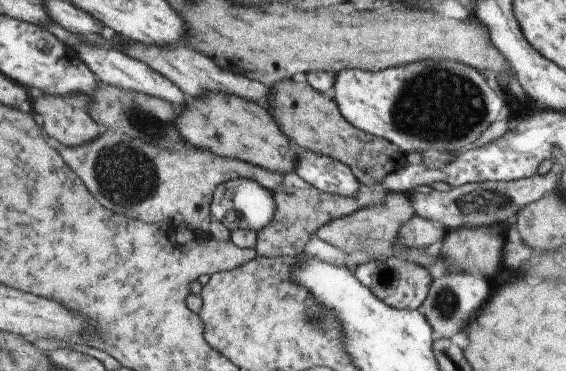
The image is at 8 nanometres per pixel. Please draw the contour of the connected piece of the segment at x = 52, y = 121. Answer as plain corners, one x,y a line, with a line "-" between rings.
70,94
30,99
30,111
40,118
44,132
62,146
78,146
94,140
101,130
86,112
90,106
87,95

